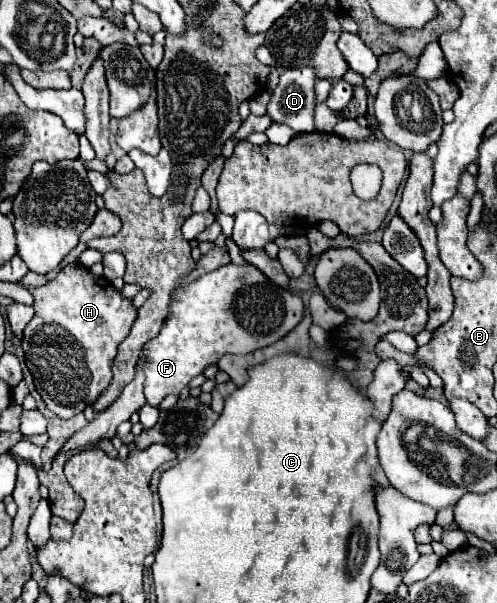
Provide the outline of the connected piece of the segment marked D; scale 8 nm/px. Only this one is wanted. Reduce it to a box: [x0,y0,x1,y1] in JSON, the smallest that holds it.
[267,67,317,133]

